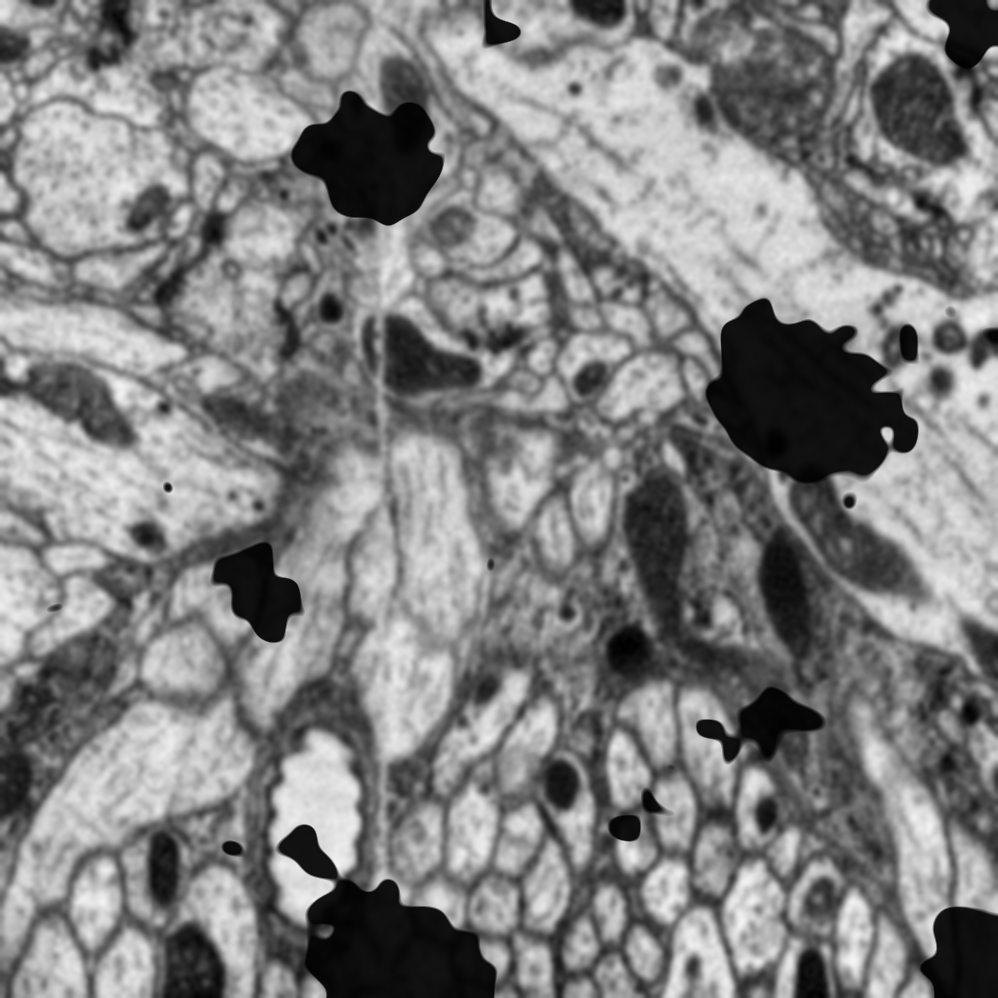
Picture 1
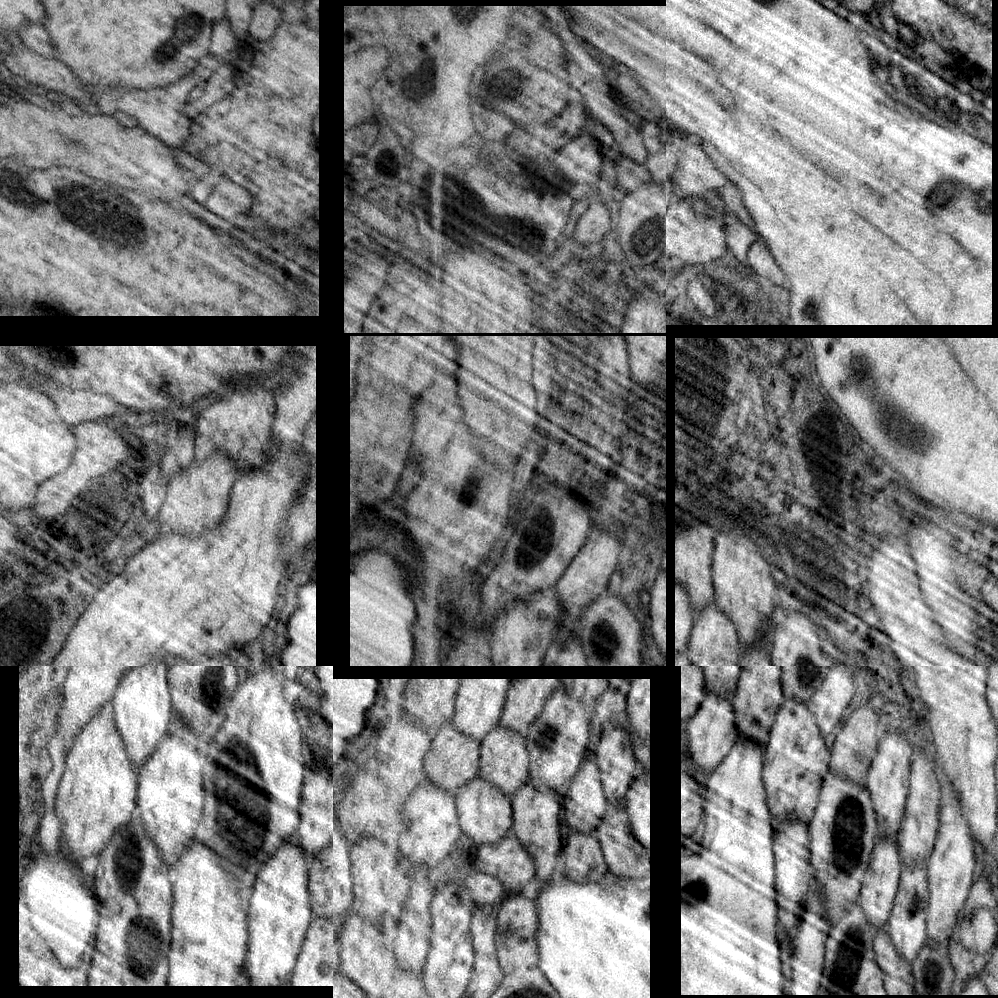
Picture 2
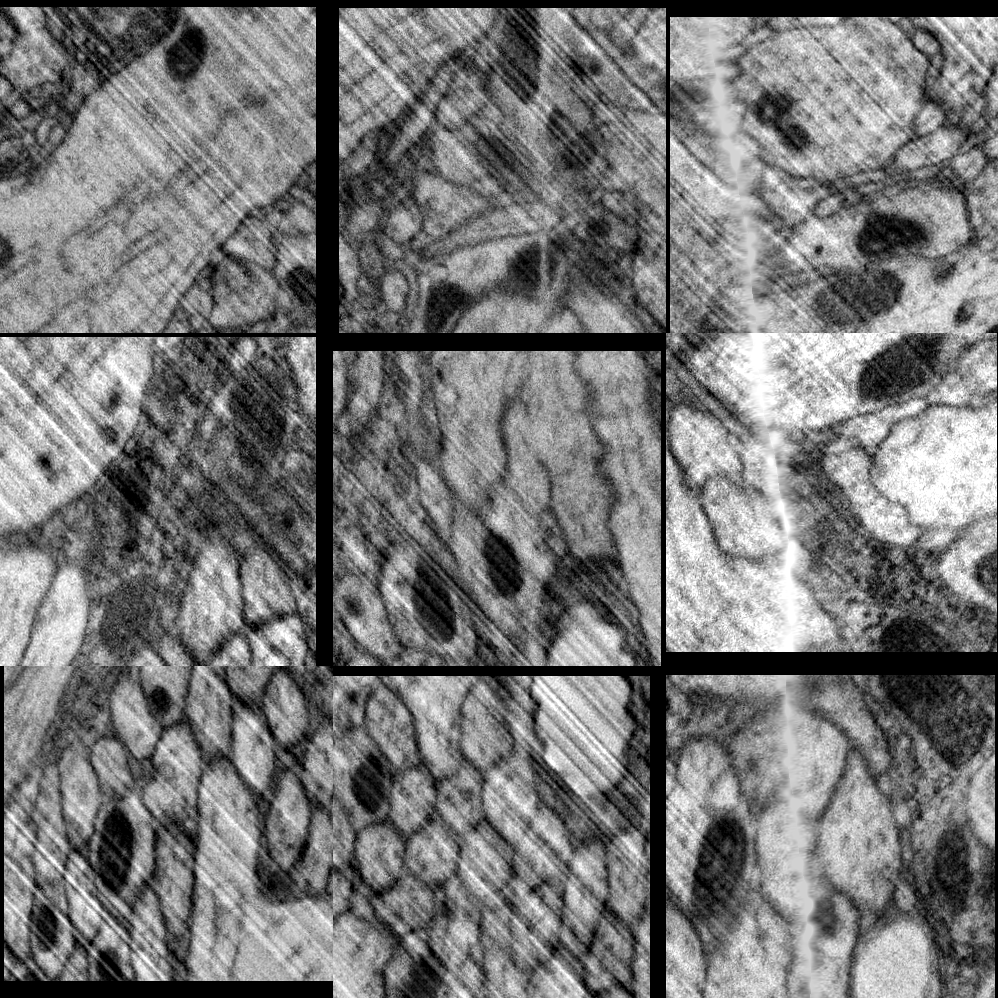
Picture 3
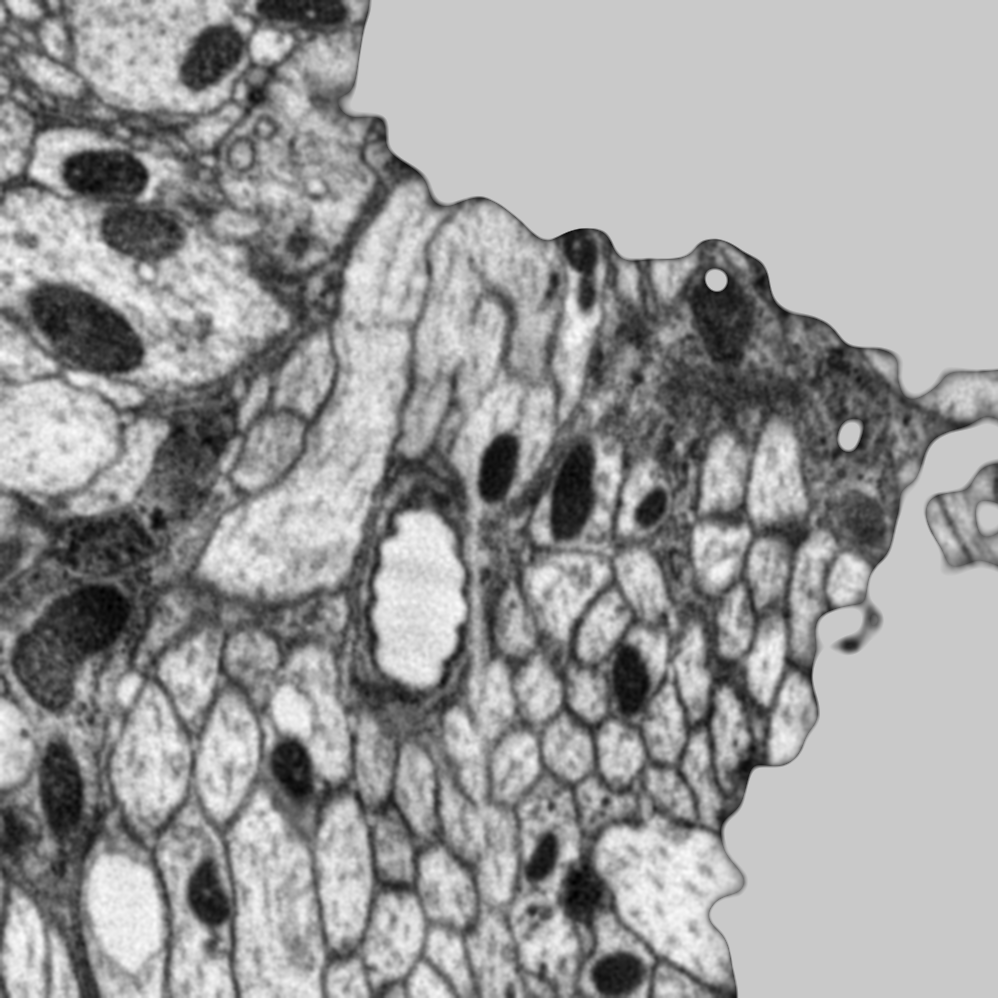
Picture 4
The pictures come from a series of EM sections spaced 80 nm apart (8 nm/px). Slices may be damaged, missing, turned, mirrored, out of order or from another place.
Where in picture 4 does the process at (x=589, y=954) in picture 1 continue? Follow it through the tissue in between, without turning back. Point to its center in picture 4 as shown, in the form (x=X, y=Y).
(x=665, y=729)

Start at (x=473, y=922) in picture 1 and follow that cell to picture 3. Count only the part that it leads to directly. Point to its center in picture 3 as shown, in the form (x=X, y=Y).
(x=412, y=800)

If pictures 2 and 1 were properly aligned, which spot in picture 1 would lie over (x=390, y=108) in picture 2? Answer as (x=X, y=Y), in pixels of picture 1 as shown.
(x=328, y=253)

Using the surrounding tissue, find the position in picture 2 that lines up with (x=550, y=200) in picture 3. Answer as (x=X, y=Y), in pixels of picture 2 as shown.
(x=432, y=136)

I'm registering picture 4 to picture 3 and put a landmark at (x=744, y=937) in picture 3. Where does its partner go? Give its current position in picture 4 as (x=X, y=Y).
(x=272, y=861)

